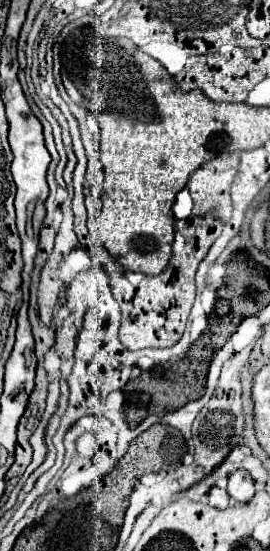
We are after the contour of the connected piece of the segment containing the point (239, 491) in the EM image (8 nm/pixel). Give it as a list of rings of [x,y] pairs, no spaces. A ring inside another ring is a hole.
[[[238,469],[228,479],[228,493],[234,501],[250,501],[254,497],[254,481],[248,471]],[[232,489],[232,491],[230,491]]]

